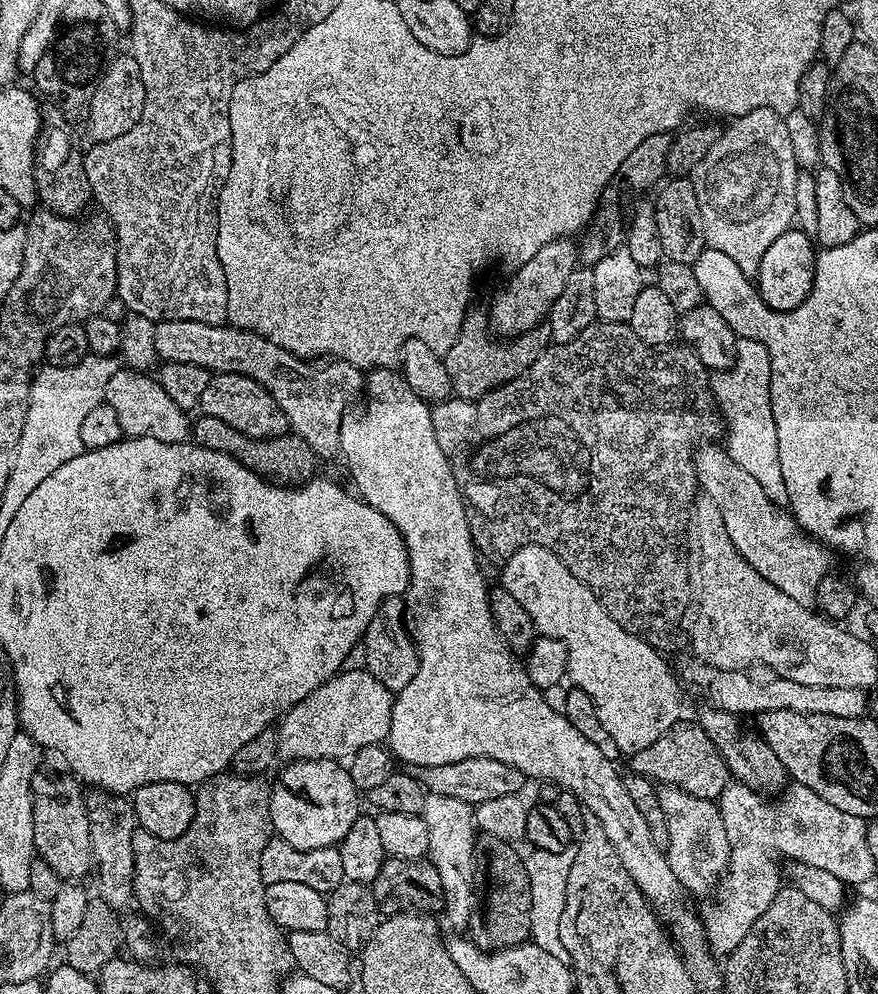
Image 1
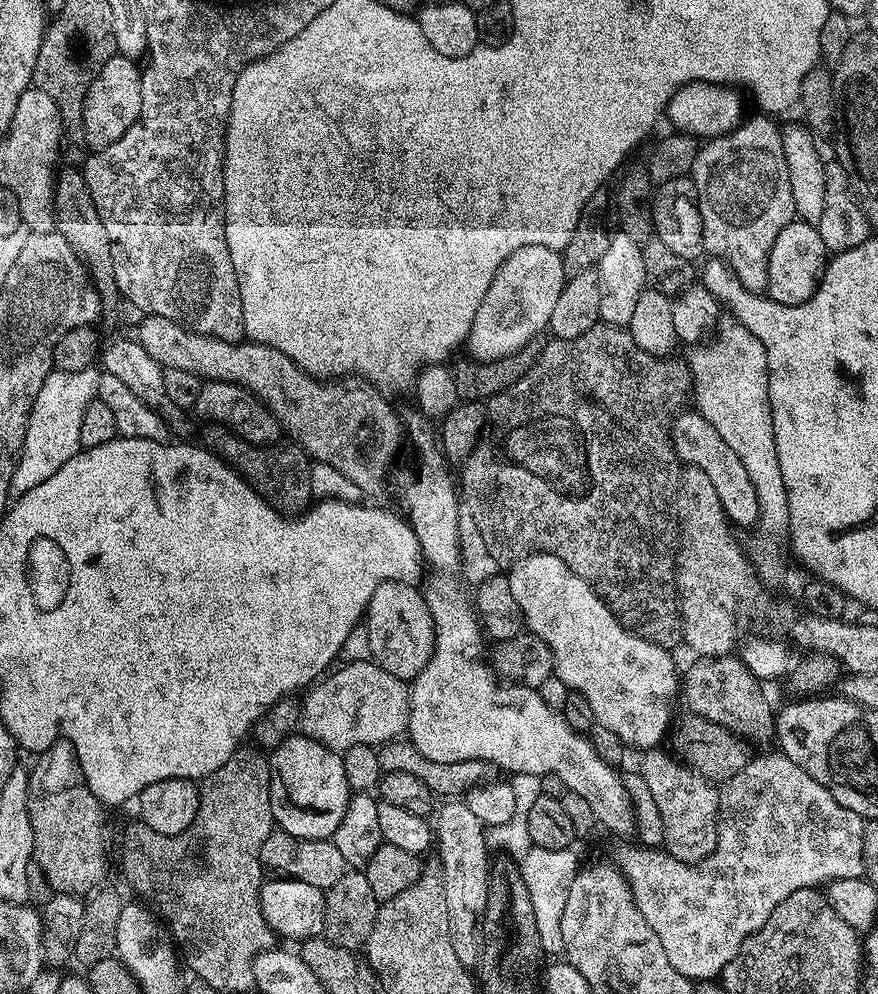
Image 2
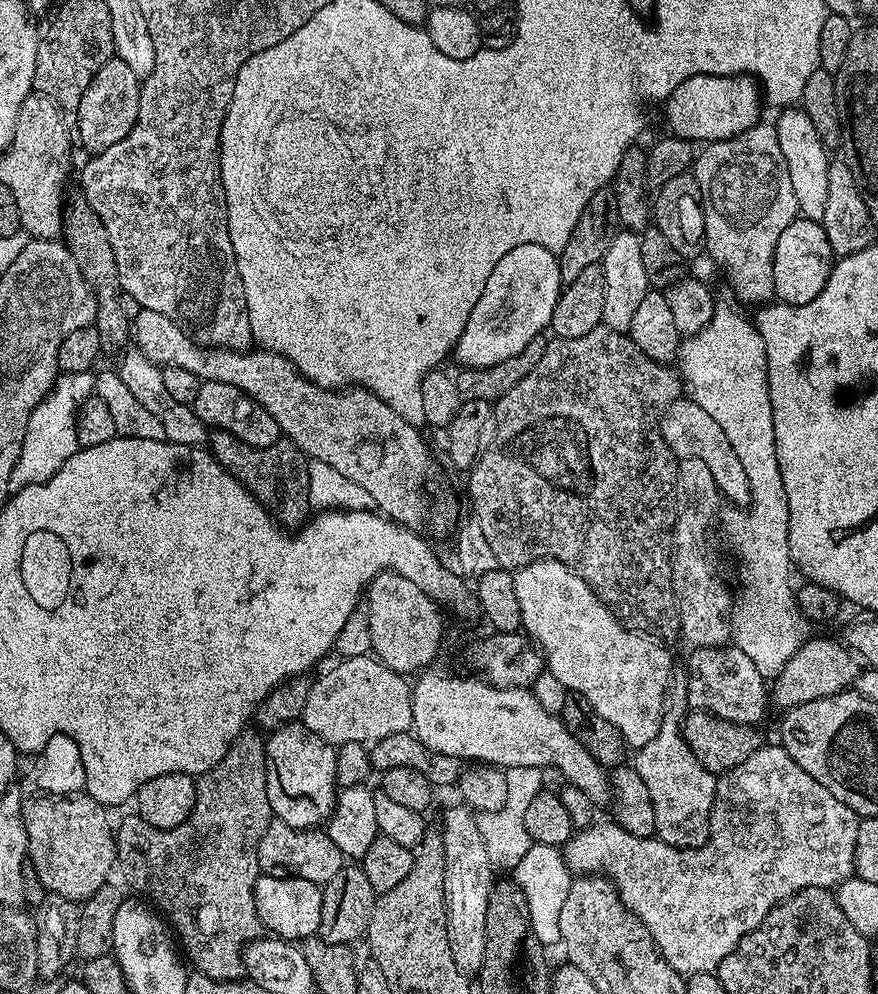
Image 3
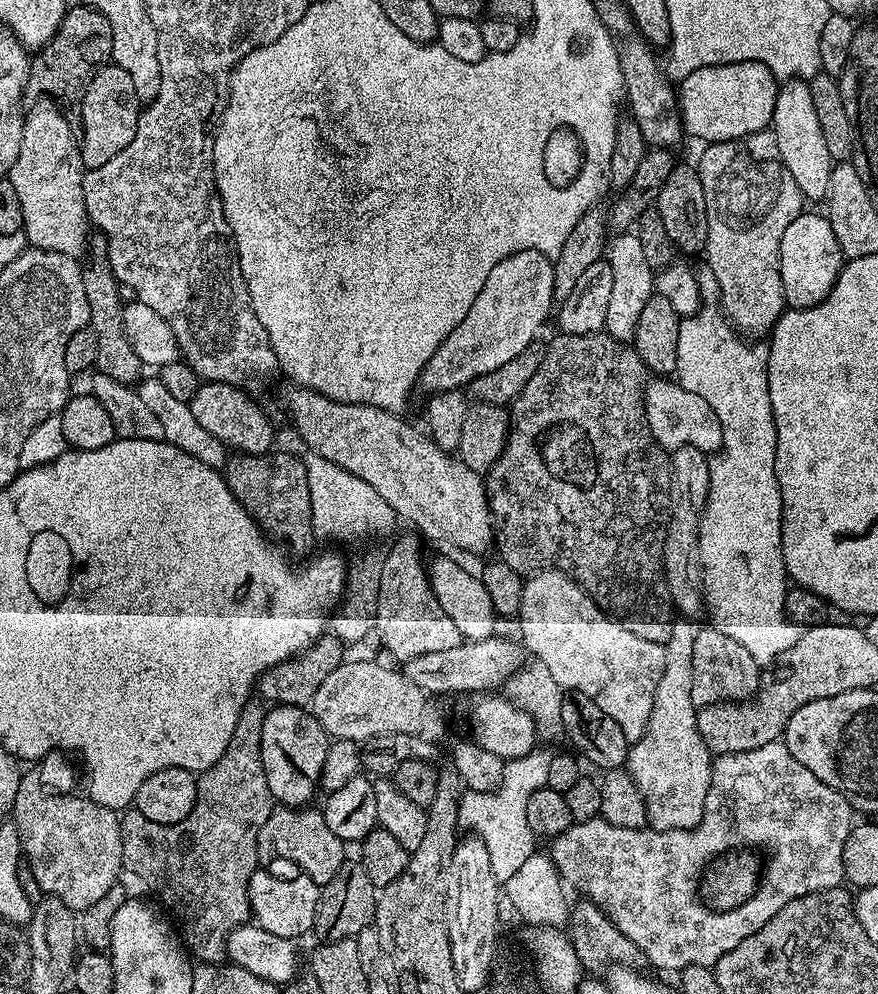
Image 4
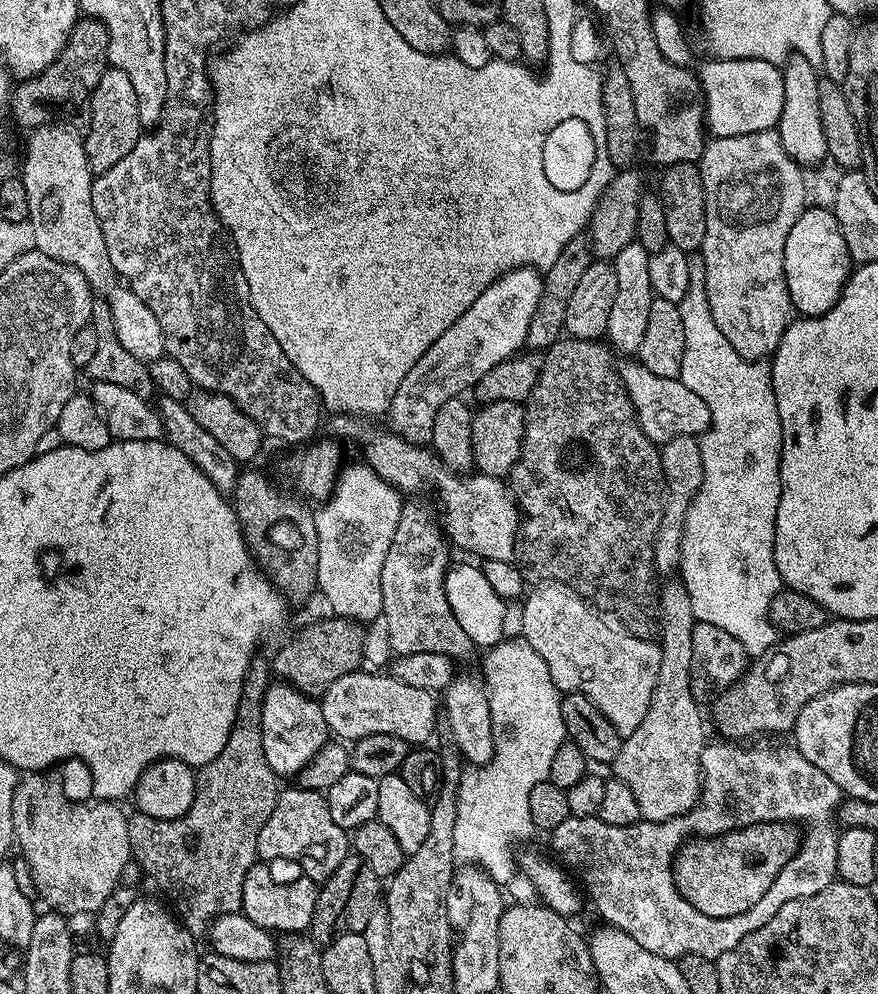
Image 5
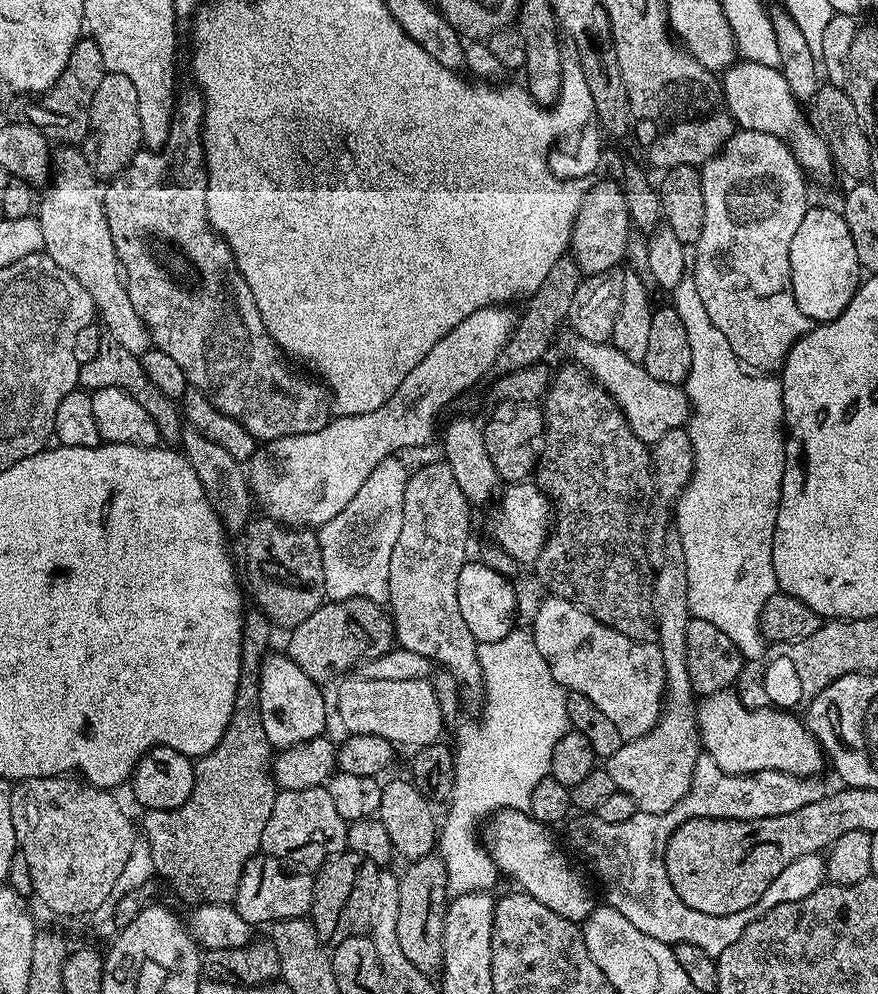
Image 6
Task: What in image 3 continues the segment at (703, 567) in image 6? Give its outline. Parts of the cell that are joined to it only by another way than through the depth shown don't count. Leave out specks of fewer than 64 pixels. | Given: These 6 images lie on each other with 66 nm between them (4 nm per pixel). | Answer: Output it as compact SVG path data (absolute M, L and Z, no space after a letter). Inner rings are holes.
M722 292L715 293L716 309L710 318L710 322L698 330L698 334L687 337L680 345L678 353L678 371L682 377L683 383L686 385L687 395L698 406L702 406L702 410L706 410L706 414L710 414L710 418L714 418L714 422L718 422L718 426L722 426L722 430L726 430L726 438L730 438L730 446L734 446L734 454L738 454L738 462L742 462L742 470L746 470L746 478L750 478L752 483L752 503L747 510L732 510L728 516L728 521L724 524L724 532L728 535L728 544L732 547L732 552L736 555L736 564L740 567L740 580L744 585L740 588L740 596L735 597L734 611L730 617L732 626L731 639L734 641L735 647L742 650L742 654L746 654L746 658L750 658L750 662L754 662L755 669L758 674L762 674L765 678L775 678L780 671L786 666L786 662L790 662L790 658L794 658L797 650L804 645L806 639L806 621L803 614L800 613L800 607L796 604L796 594L794 591L794 583L792 584L792 576L794 577L794 565L790 558L790 538L788 537L788 527L790 526L790 510L786 502L786 486L782 486L782 470L778 466L778 454L776 453L776 439L774 438L774 414L770 406L770 390L768 389L768 359L766 358L766 342L762 342L762 334L756 328L755 323L751 319L748 320L735 308L737 305L733 299L729 298Z

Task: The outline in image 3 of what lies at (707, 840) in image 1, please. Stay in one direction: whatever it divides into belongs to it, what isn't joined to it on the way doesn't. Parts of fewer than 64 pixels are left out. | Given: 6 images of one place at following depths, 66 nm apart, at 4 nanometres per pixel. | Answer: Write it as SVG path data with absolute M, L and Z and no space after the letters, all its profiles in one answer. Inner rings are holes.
M673 671L664 706L667 711L658 734L635 753L634 766L642 774L642 782L646 782L646 790L650 790L650 802L654 802L656 836L675 848L701 848L710 834L710 810L714 806L717 777L698 762L684 741L682 721L689 711L687 671Z

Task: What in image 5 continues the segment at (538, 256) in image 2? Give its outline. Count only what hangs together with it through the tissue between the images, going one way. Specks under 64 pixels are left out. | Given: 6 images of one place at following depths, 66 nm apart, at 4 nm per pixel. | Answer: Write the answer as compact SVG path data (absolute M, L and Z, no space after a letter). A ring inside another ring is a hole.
M516 268L505 276L498 277L485 292L478 294L478 302L474 302L474 306L470 306L470 310L466 310L466 314L462 314L462 318L458 318L458 322L454 322L454 326L450 326L450 330L446 330L446 334L442 334L442 338L438 338L438 342L434 342L434 346L430 346L430 350L426 350L426 354L418 358L418 362L414 362L410 374L406 374L402 386L398 386L390 402L386 413L387 427L411 444L427 445L432 439L438 409L445 402L463 397L467 388L468 391L475 389L482 374L494 370L494 366L498 366L503 360L509 360L525 347L531 319L534 318L539 299L542 298L543 282L544 277L537 269Z

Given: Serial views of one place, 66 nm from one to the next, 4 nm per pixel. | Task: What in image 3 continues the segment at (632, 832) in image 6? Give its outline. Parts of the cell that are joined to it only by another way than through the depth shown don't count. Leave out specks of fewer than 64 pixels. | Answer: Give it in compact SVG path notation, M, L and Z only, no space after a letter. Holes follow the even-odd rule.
M761 746L754 754L750 754L750 758L746 758L746 762L734 766L717 779L714 806L710 810L710 834L701 848L675 848L662 842L659 838L638 838L627 832L625 828L621 828L616 822L612 824L597 822L590 825L589 828L573 831L568 843L563 845L564 860L573 874L576 876L606 876L615 884L620 901L639 918L642 926L646 926L662 958L666 958L666 962L675 972L681 974L715 972L722 958L726 958L726 954L734 951L742 937L765 923L770 910L774 910L782 901L788 900L795 892L801 892L807 888L835 889L836 885L843 880L849 880L855 873L854 844L858 842L858 826L861 817L857 816L854 810L850 810L846 802L838 802L838 798L834 798L834 794L830 794L830 790L826 790L822 782L810 778L810 774L806 774L806 770L802 770L802 766L798 766L798 762L790 758L790 754L783 746L775 747Z

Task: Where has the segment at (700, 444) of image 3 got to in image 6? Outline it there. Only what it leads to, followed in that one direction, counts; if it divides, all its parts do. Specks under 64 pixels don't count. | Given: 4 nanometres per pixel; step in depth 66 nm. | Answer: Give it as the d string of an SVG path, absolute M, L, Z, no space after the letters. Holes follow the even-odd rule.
M575 334L569 337L568 352L573 356L569 357L589 373L599 387L612 395L613 402L622 410L630 430L638 434L643 444L651 446L658 438L662 438L662 434L670 434L670 430L687 425L690 405L688 393L681 385L658 382L658 378L650 378L643 364L630 362L630 358L626 358L626 354L622 354L622 350L615 348L611 342L595 344L586 342Z

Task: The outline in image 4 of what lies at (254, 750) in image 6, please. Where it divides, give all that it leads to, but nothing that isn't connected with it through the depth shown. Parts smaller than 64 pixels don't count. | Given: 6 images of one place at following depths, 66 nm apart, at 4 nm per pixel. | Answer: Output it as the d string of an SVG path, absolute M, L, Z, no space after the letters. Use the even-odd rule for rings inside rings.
M256 698L242 706L234 734L230 734L230 743L226 745L226 754L197 775L194 810L190 810L182 822L150 822L135 810L125 811L120 816L124 868L132 871L172 911L171 919L178 925L178 935L185 949L202 964L221 963L228 950L228 936L238 926L249 923L252 914L248 887L250 878L258 871L258 834L262 834L262 826L266 826L266 818L270 818L274 807L270 786L266 786L266 770L262 770L265 711L265 705Z

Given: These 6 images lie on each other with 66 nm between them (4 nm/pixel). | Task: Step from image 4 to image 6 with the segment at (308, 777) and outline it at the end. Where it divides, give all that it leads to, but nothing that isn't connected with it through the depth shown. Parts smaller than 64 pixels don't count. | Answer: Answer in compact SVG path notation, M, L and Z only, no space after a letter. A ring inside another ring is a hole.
M269 654L264 657L260 671L260 705L262 706L262 727L273 749L283 750L310 742L325 735L330 704L324 701L321 685L303 673L296 662L287 654Z

